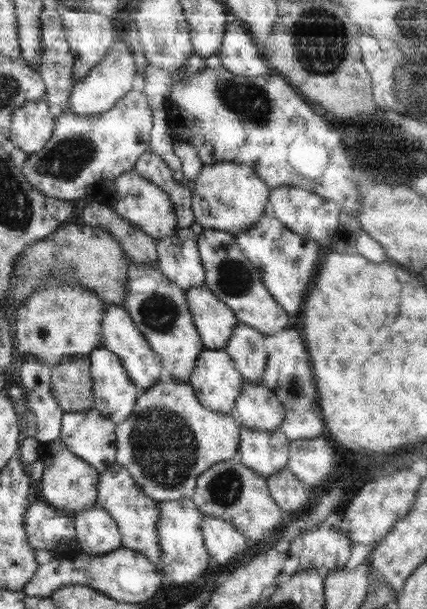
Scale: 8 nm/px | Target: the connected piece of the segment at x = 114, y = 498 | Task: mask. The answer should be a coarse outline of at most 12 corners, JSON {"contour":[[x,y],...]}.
{"contour":[[116,463],[99,475],[96,506],[121,546],[160,569],[159,503]]}

